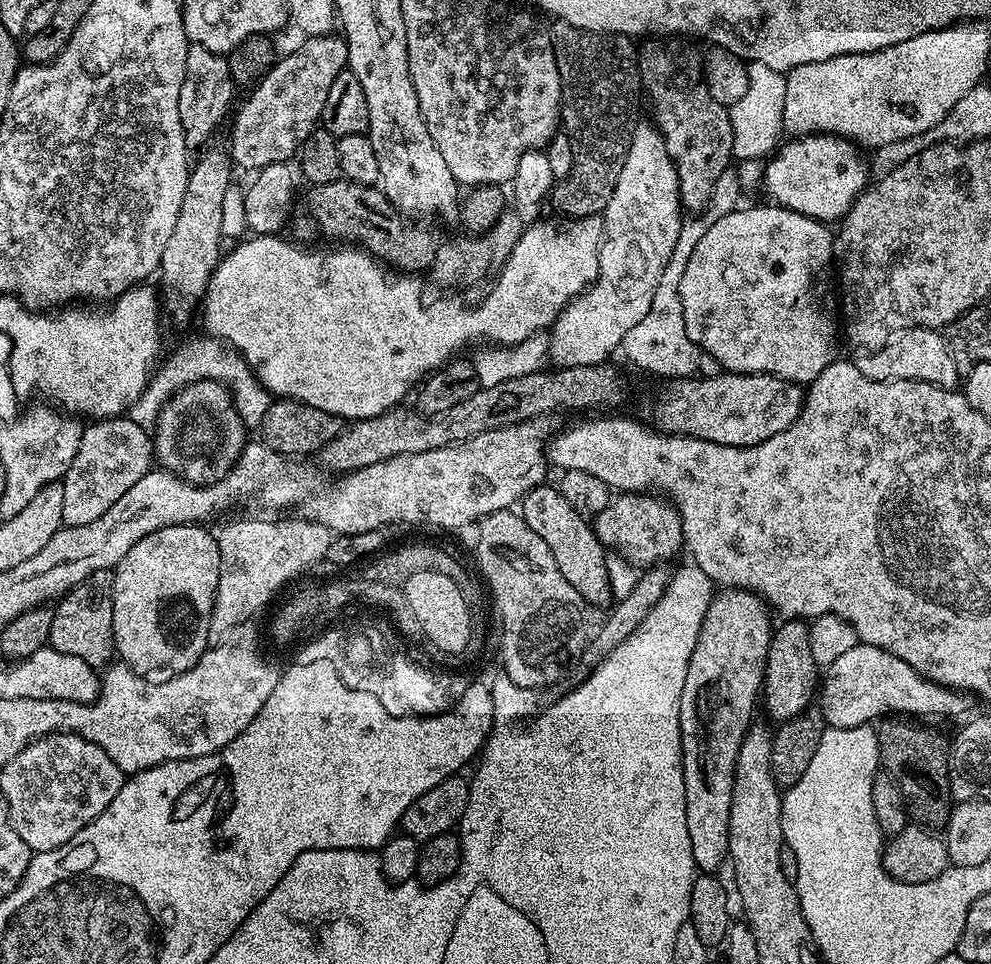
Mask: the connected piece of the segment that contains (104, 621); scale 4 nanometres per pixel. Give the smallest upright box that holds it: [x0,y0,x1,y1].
[48,570,113,670]

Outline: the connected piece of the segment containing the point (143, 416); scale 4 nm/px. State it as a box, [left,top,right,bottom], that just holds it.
[130,336,270,430]

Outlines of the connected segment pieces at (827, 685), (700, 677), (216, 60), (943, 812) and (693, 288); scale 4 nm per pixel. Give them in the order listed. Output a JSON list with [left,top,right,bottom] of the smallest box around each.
[[818,643,971,729],[680,588,774,874],[178,44,234,150],[878,718,954,826],[678,206,838,386]]

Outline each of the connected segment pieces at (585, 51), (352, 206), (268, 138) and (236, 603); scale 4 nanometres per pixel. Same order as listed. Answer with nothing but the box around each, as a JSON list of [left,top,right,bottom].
[[550,21,641,218],[306,178,438,274],[230,34,348,170],[210,520,328,638]]

